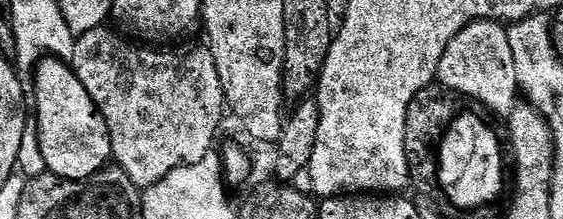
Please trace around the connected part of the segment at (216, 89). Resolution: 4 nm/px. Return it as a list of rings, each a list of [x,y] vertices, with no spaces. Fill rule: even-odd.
[[[106,28],[93,29],[77,38],[72,68],[110,129],[112,157],[117,168],[123,169],[128,179],[145,191],[182,165],[206,160],[215,148],[214,136],[222,125],[222,112],[228,109],[226,91],[209,48],[190,49],[187,53],[157,53],[154,49],[141,49]]]

